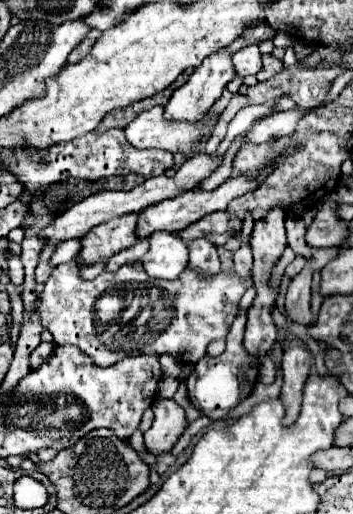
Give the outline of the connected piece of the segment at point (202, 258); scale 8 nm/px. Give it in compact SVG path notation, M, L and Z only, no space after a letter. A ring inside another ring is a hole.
M197 240L197 242L189 242L187 248L189 248L189 268L191 270L197 270L201 274L219 274L221 272L217 248L211 242Z

